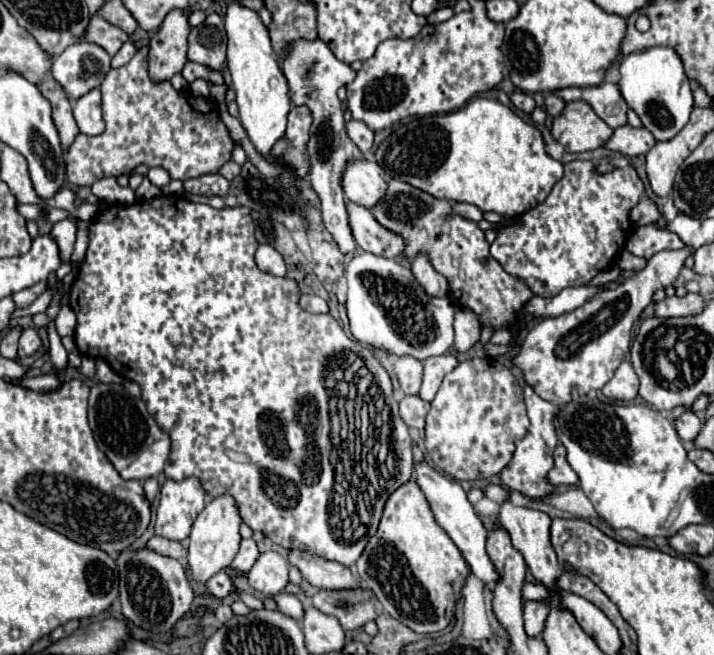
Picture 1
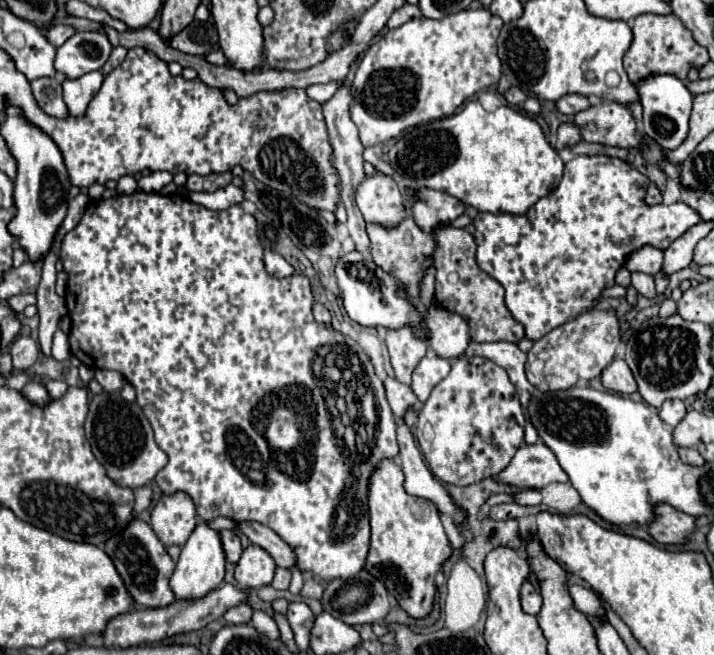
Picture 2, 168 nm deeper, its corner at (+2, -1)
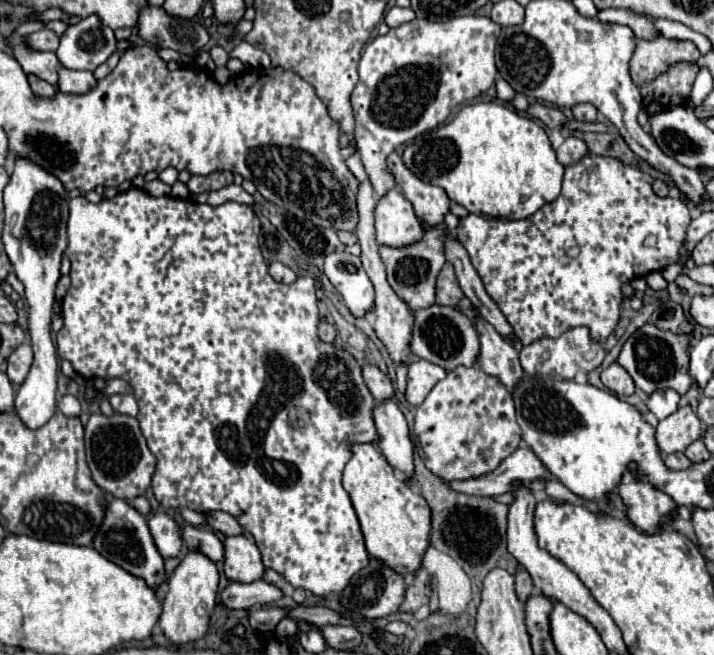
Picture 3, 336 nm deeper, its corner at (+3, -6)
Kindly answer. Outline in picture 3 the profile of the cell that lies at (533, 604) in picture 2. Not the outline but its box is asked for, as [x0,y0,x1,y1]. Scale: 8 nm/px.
[515,566,533,602]

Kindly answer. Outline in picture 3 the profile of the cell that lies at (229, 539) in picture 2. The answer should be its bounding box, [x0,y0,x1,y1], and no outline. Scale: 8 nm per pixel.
[181,526,223,562]

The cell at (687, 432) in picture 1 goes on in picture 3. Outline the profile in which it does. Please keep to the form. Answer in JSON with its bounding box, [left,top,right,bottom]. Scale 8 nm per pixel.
[645,390,679,420]

